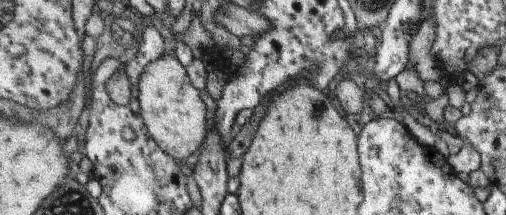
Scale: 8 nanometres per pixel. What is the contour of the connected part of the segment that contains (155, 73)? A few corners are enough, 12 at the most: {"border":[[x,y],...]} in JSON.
{"border":[[175,55],[140,80],[148,131],[183,162],[208,136],[207,104]]}

